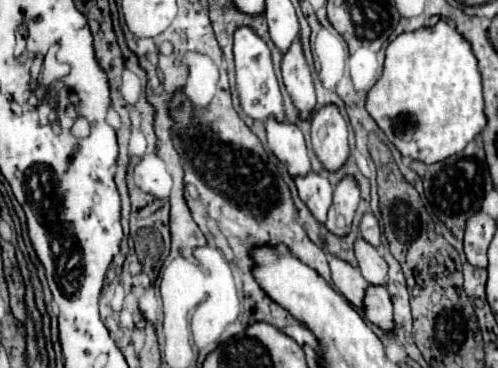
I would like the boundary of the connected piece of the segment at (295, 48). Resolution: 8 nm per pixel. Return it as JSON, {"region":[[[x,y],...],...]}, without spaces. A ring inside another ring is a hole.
{"region":[[[299,37],[283,53],[281,71],[283,71],[283,83],[289,91],[295,107],[299,109],[301,117],[307,117],[315,107],[315,87],[313,87],[311,71],[305,61],[303,45],[301,45]]]}

